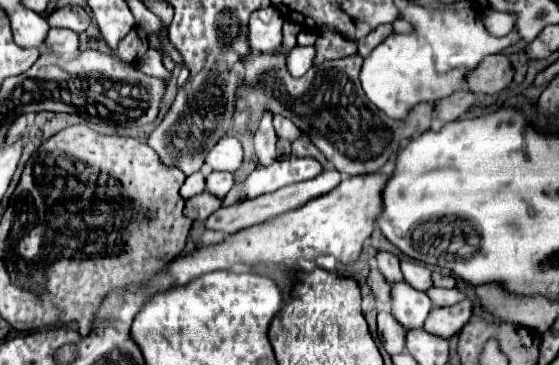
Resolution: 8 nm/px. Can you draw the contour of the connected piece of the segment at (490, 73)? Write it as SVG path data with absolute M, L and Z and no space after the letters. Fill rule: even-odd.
M487 55L475 69L465 75L467 91L475 95L497 95L513 79L513 67L505 55Z

